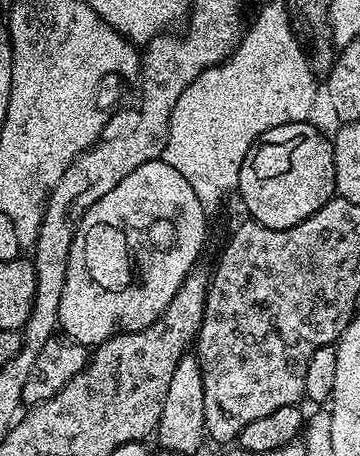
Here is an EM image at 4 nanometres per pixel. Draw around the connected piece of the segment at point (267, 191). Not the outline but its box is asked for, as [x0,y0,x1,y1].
[237,121,335,228]

